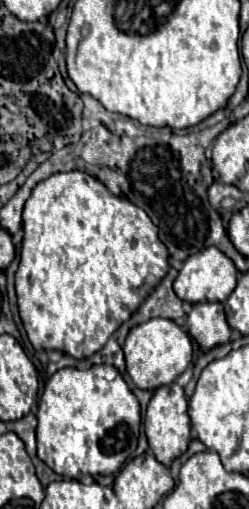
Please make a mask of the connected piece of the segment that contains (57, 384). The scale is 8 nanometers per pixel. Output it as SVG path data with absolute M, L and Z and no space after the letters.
M94 365L86 371L66 367L56 371L38 403L38 457L58 475L78 479L80 475L114 475L134 455L140 435L140 403L112 365Z

